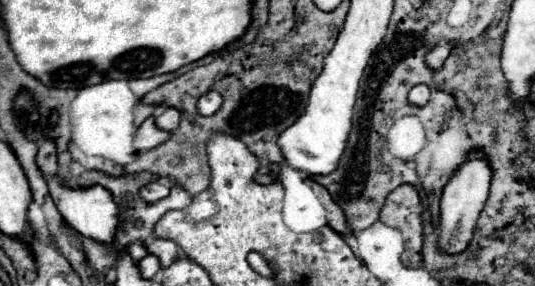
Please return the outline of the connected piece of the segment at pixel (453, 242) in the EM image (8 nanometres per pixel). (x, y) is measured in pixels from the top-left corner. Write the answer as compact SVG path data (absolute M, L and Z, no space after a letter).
M469 156L469 160L453 174L453 180L443 188L441 194L441 212L439 212L439 240L437 246L445 254L461 254L467 250L479 212L485 206L487 194L489 194L489 182L491 182L491 168L485 164L481 156Z

